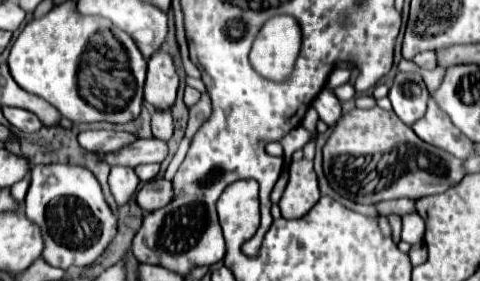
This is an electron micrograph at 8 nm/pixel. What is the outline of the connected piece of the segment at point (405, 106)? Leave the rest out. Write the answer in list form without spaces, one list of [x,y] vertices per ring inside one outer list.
[[[398,72],[388,98],[398,118],[412,126],[426,112],[428,90],[418,72]]]

